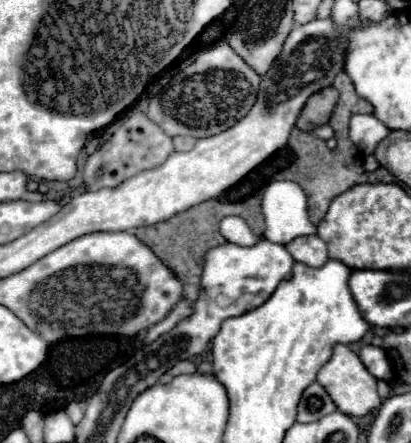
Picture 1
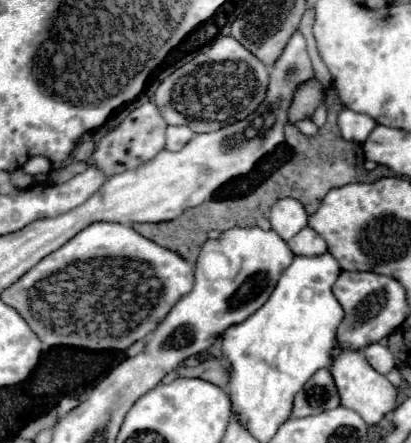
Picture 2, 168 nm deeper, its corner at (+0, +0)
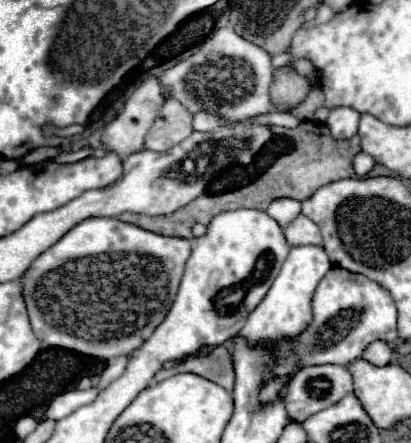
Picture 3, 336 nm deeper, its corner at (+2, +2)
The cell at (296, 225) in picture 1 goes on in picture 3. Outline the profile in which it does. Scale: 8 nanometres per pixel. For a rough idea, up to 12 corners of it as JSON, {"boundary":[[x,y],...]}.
{"boundary":[[277,198],[267,214],[285,228],[301,214],[301,202]]}

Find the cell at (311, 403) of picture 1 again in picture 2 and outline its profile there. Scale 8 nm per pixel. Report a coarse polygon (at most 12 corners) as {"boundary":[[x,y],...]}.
{"boundary":[[327,368],[299,390],[293,418],[313,416],[339,406]]}

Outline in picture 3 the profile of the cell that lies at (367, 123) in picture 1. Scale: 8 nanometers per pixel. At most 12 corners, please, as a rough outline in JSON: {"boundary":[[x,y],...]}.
{"boundary":[[331,108],[325,124],[333,138],[357,134],[359,112]]}

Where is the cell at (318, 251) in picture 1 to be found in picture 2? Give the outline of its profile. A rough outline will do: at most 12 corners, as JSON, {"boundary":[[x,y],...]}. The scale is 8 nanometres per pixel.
{"boundary":[[303,228],[287,244],[295,256],[321,256],[325,240]]}

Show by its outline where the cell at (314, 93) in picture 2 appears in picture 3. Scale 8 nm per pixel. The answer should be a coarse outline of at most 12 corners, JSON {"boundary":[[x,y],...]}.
{"boundary":[[291,66],[273,72],[271,102],[289,110],[311,90]]}

